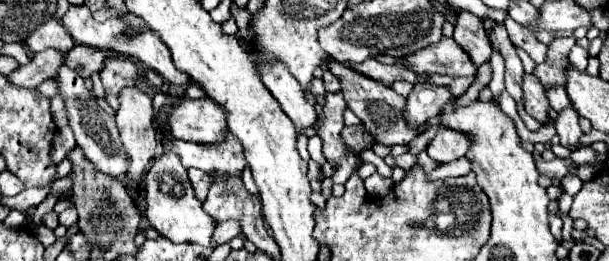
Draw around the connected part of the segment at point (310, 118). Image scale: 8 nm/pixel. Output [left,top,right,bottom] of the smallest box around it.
[262,63,316,161]

